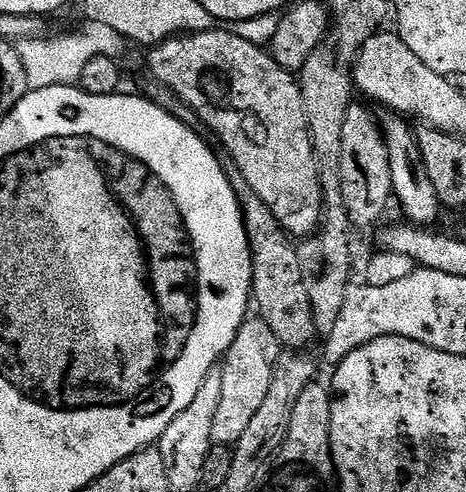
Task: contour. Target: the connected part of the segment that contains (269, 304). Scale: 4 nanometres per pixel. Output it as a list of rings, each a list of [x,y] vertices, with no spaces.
[[[239,190],[240,208],[244,211],[244,225],[252,247],[252,297],[259,316],[274,327],[281,346],[288,351],[304,351],[309,347],[318,330],[314,323],[314,311],[310,303],[310,291],[306,287],[304,268],[300,262],[299,248],[293,238],[280,226],[278,219],[254,190]]]

